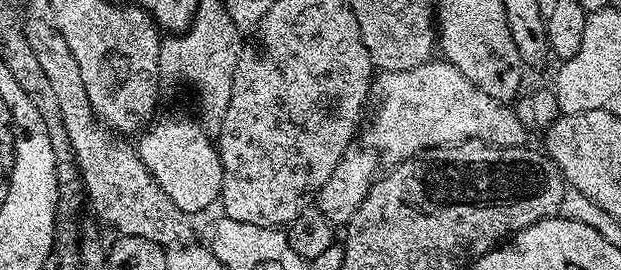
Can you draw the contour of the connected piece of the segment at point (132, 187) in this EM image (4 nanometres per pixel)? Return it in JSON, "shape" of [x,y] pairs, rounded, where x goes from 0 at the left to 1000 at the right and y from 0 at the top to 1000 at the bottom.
{"shape":[[[74,74],[56,78],[42,96],[43,141],[50,148],[85,337],[92,337],[92,381],[98,381],[98,426],[118,530],[121,596],[127,607],[127,644],[134,656],[138,741],[153,770],[155,796],[193,874],[221,874],[242,885],[264,915],[288,915],[312,889],[309,807],[279,752],[259,707],[250,656],[233,619],[219,548],[201,526],[193,496],[161,448],[150,411],[150,381],[137,337],[137,304],[124,267],[118,204],[106,193],[108,163],[95,111],[79,100]]]}

